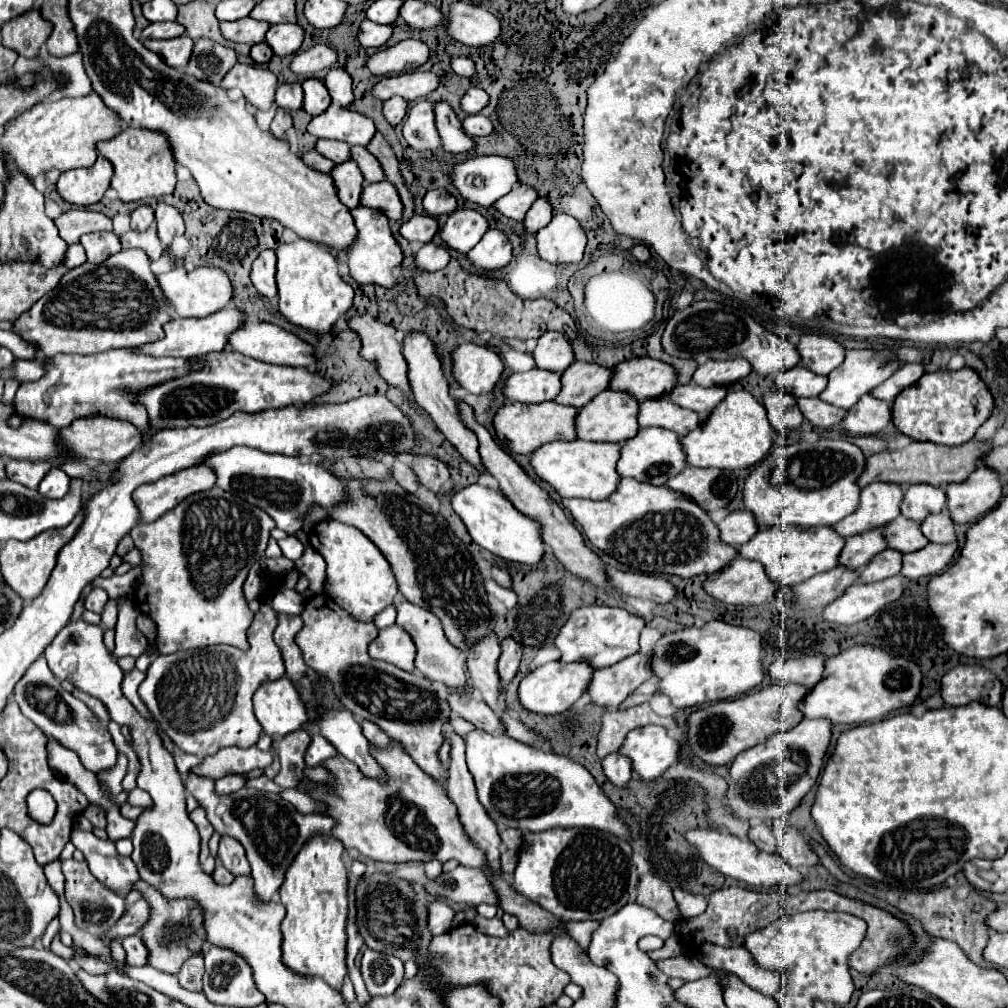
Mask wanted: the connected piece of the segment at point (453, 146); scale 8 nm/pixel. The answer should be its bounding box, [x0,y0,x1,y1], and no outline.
[435,102,477,152]

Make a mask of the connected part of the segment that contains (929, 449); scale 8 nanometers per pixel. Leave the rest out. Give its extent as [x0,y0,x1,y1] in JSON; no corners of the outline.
[859,440,987,488]

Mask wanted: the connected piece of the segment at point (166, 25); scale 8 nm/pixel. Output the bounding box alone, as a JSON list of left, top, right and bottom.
[141,22,185,38]

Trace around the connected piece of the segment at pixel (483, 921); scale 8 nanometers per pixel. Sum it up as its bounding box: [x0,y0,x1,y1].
[473,916,509,938]

